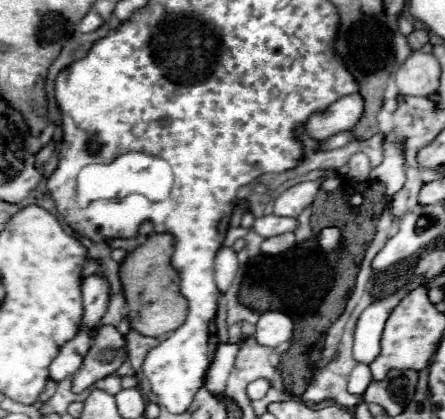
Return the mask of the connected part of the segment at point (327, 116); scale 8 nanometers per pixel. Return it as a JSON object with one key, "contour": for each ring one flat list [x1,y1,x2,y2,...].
{"contour":[[360,94,340,98,336,104,330,104,326,110,312,114,304,124,304,130,310,138,324,140,336,132,352,130,356,126,356,120,360,120,362,110,364,102]]}

